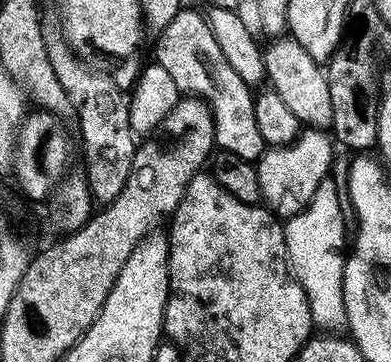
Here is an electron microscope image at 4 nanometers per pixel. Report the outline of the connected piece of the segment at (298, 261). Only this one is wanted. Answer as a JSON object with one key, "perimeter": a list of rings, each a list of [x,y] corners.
{"perimeter":[[[332,180],[318,184],[318,192],[314,192],[314,200],[310,200],[308,207],[298,216],[287,219],[283,223],[284,239],[288,249],[288,264],[297,282],[304,289],[308,297],[308,307],[312,313],[313,323],[320,326],[324,332],[340,332],[345,329],[348,317],[344,307],[344,263],[346,261],[346,246],[344,250],[344,210],[340,207],[342,194],[336,191]]]}

